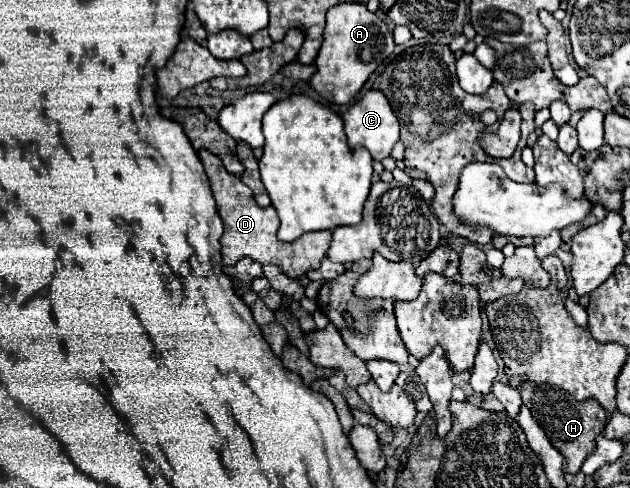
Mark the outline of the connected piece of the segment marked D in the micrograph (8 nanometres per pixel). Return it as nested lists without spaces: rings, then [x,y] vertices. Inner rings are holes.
[[[207,148],[199,150],[201,162],[205,166],[205,172],[211,180],[211,188],[213,188],[213,196],[217,202],[217,210],[219,216],[223,218],[225,224],[225,232],[223,232],[223,264],[231,266],[235,264],[239,258],[253,258],[259,264],[275,264],[283,270],[285,276],[289,278],[299,278],[303,274],[307,274],[309,270],[315,270],[321,260],[327,256],[327,250],[331,246],[331,232],[323,230],[323,232],[311,232],[307,236],[303,236],[303,242],[279,242],[277,240],[277,228],[279,228],[279,218],[275,208],[261,208],[259,204],[255,204],[253,192],[251,188],[247,188],[247,184],[243,184],[243,180],[237,174],[231,174],[223,168],[223,162],[219,160],[219,156],[211,154]]]

